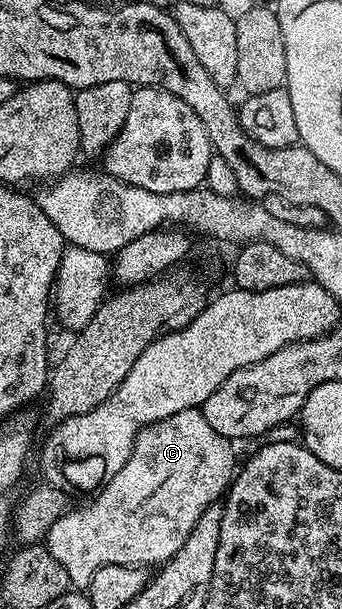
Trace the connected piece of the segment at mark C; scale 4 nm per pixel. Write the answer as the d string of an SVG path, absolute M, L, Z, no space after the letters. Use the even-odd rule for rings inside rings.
M197 408L180 410L180 414L172 414L172 418L164 418L160 422L150 424L136 438L132 446L132 454L128 462L104 487L93 497L91 504L83 508L71 507L46 531L44 543L47 550L68 570L70 583L75 589L84 590L92 582L92 574L100 570L100 566L115 564L116 566L161 566L171 560L184 546L188 534L192 534L192 526L208 510L210 504L217 503L229 489L231 480L236 475L234 452L231 441L225 436L216 434L208 418Z

